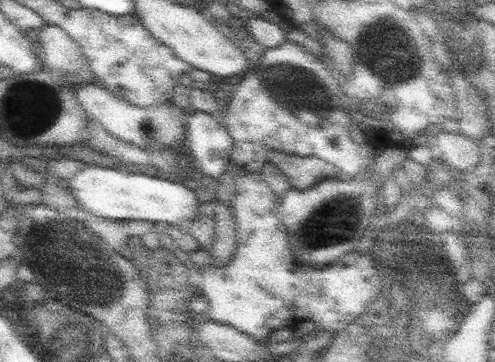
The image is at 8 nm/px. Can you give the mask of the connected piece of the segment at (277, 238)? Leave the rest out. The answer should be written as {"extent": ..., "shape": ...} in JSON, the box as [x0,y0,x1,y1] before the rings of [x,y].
{"extent":[190,172,380,342],"shape":[[[260,172],[234,176],[234,184],[236,198],[232,206],[238,232],[234,258],[226,268],[202,266],[194,270],[194,266],[190,266],[198,284],[198,294],[208,298],[206,314],[210,320],[250,334],[258,342],[264,342],[276,330],[298,328],[304,320],[312,322],[314,330],[334,336],[346,326],[352,326],[378,298],[380,280],[370,254],[350,252],[322,270],[296,264],[280,216],[282,198],[264,182]]]}

